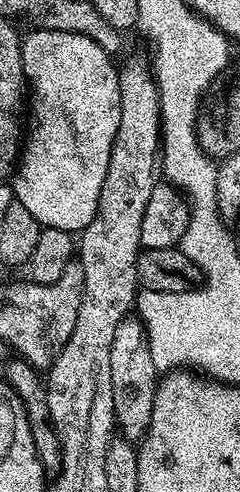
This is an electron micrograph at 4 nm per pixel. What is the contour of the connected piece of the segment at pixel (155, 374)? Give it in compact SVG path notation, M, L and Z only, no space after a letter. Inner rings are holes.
M130 316L115 328L115 340L111 340L111 396L113 397L113 421L120 435L134 444L140 443L151 422L151 408L157 395L159 372L155 360L151 360L151 348L145 335L145 323L140 317Z

